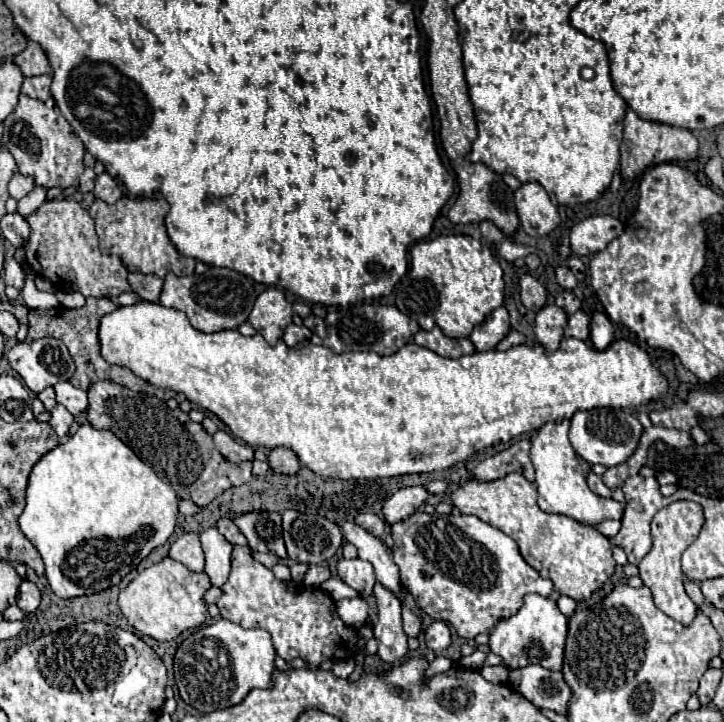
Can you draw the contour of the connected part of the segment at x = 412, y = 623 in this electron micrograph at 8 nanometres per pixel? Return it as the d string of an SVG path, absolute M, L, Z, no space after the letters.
M402 606L402 626L408 636L420 634L420 618L408 606Z

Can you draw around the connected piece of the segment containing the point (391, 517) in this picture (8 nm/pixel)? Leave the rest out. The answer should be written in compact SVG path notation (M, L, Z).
M410 486L410 488L402 488L396 494L392 494L382 512L384 512L384 520L388 524L396 524L402 522L404 518L408 518L412 512L416 512L426 500L430 498L430 494L426 492L426 488L422 486Z

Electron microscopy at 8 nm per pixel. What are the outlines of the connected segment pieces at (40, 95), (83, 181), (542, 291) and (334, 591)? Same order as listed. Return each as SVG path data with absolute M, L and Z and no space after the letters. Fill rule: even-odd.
M52 74L26 78L22 84L22 94L36 98L36 100L48 100L50 98L50 84L52 84Z
M86 168L84 174L80 176L80 192L92 192L94 190L94 170L92 168Z
M524 274L520 278L520 298L522 298L522 304L532 312L538 312L548 300L546 288L542 286L542 282L530 274Z
M332 576L332 578L328 578L326 582L322 582L322 586L320 586L324 592L328 592L336 602L338 600L342 600L342 598L354 598L354 596L358 596L350 586L346 586L340 578L336 578L336 576Z

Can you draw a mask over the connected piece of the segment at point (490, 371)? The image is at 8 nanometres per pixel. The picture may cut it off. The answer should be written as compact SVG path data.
M140 302L134 306L122 306L120 310L108 314L100 322L100 346L102 346L102 356L108 364L118 364L130 368L136 376L144 378L152 386L160 388L172 388L176 392L184 392L186 398L194 404L198 404L204 410L210 410L216 414L236 438L244 440L250 446L266 446L266 448L292 448L294 454L300 458L304 466L308 466L312 472L326 476L326 478L390 478L390 476L404 476L404 474L422 474L422 472L436 472L444 470L452 464L458 464L470 456L470 446L474 450L488 448L496 442L510 442L512 438L538 430L546 422L562 422L564 418L570 420L578 410L594 410L594 408L640 408L652 400L662 400L668 392L668 378L654 366L650 354L642 350L638 344L630 340L614 340L604 352L590 348L584 340L578 338L562 338L560 348L556 352L546 352L542 344L518 344L506 352L500 350L488 350L488 352L474 352L470 356L460 356L460 358L444 358L438 356L436 352L416 346L416 344L406 344L402 346L396 354L392 356L380 356L376 352L344 352L344 354L334 354L326 346L316 346L312 342L302 342L300 346L288 348L282 340L276 346L270 346L260 334L254 334L250 338L242 336L238 330L222 330L214 334L204 334L200 330L194 330L186 318L184 312L174 310L174 308L164 308L154 302Z

